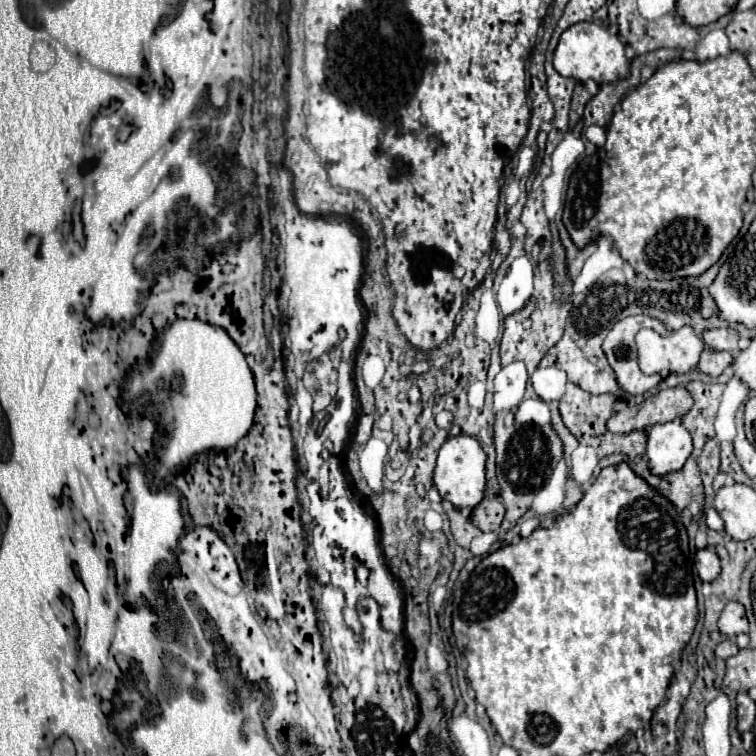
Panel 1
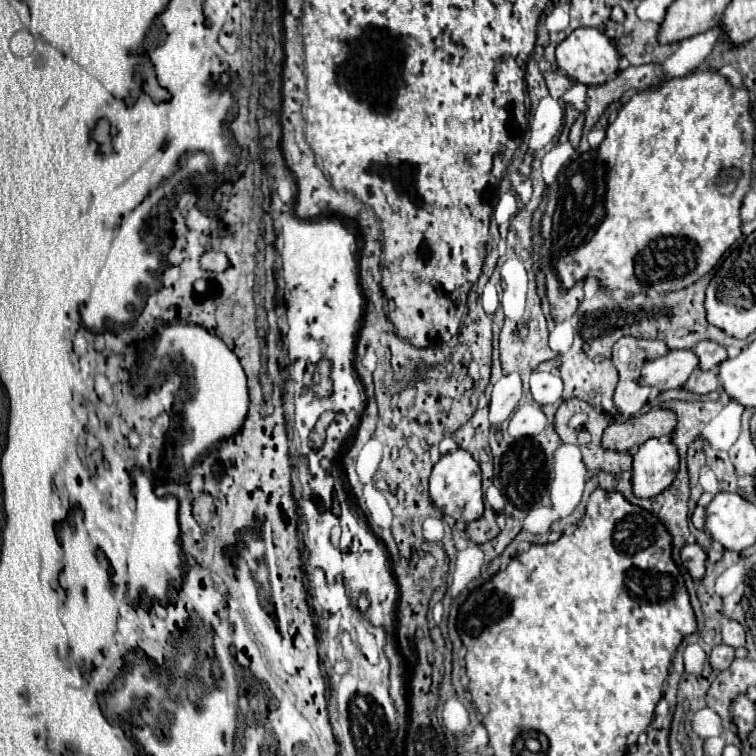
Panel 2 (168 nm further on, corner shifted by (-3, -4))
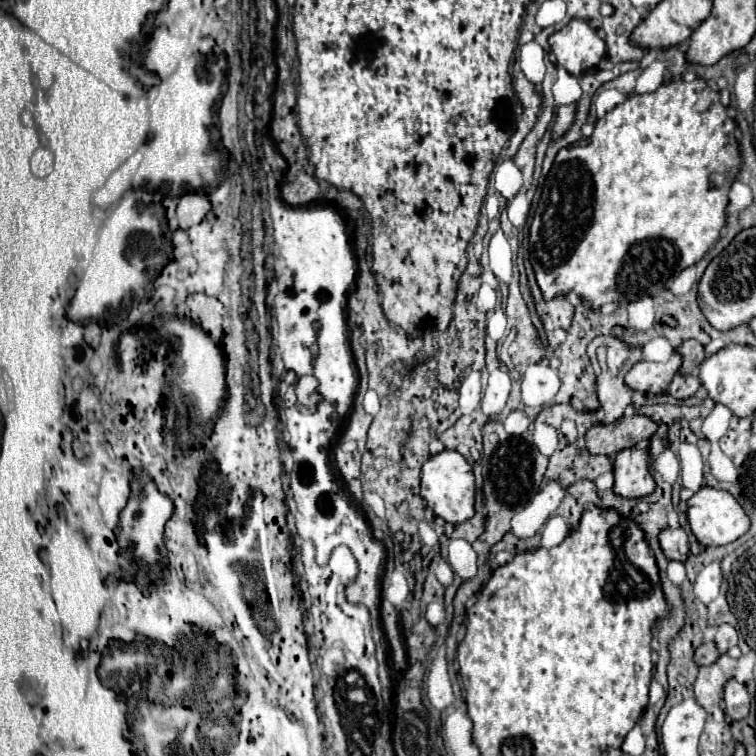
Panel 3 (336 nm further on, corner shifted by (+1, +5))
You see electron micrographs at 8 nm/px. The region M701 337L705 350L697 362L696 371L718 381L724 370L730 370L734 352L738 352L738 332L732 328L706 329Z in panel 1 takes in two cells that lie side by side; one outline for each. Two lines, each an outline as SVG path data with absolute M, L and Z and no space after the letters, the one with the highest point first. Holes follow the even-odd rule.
M732 328L706 329L701 334L705 349L725 353L738 352L738 332Z
M705 349L702 351L699 362L696 365L696 371L712 376L716 381L720 380L719 376L724 370L730 370L733 362L733 354L725 351L712 351Z

